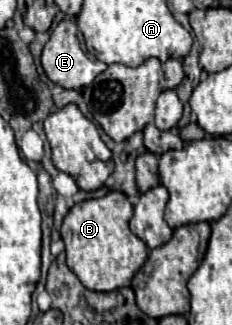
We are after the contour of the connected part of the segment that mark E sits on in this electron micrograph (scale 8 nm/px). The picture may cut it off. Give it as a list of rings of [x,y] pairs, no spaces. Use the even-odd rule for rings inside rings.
[[[62,20],[56,30],[52,32],[50,40],[46,42],[44,50],[42,50],[42,68],[44,68],[44,74],[48,76],[48,80],[52,80],[54,84],[66,88],[66,90],[80,90],[88,84],[94,82],[94,78],[106,70],[106,64],[96,60],[96,58],[90,58],[84,50],[82,50],[82,44],[78,40],[78,28],[76,28],[76,22],[74,20]]]

